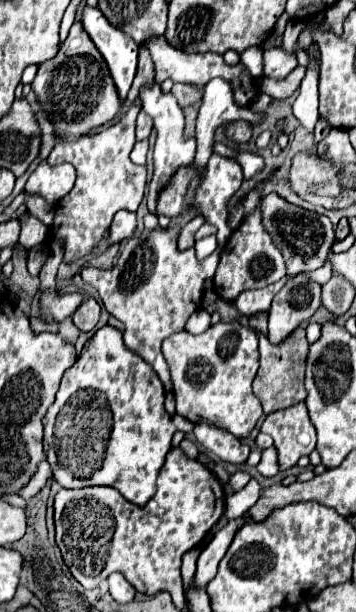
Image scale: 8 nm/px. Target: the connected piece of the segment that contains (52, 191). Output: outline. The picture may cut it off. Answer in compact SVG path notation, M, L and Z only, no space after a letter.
M43 160L35 172L29 176L25 192L29 194L39 194L45 198L51 206L69 194L76 179L75 168L69 163L63 163L57 166L49 166L46 160Z

